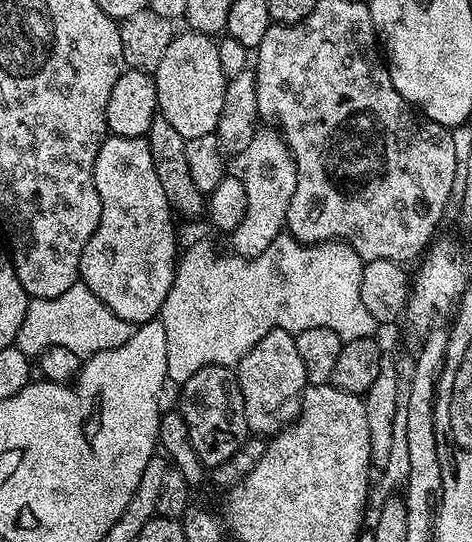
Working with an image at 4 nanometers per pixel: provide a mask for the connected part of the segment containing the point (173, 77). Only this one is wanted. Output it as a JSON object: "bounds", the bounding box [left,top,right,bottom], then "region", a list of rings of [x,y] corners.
{"bounds":[154,32,228,140],"region":[[[195,32],[183,33],[177,33],[173,37],[154,77],[159,117],[170,120],[172,127],[178,131],[178,136],[187,140],[216,133],[228,79],[224,77],[222,64],[218,60],[217,39]]]}

